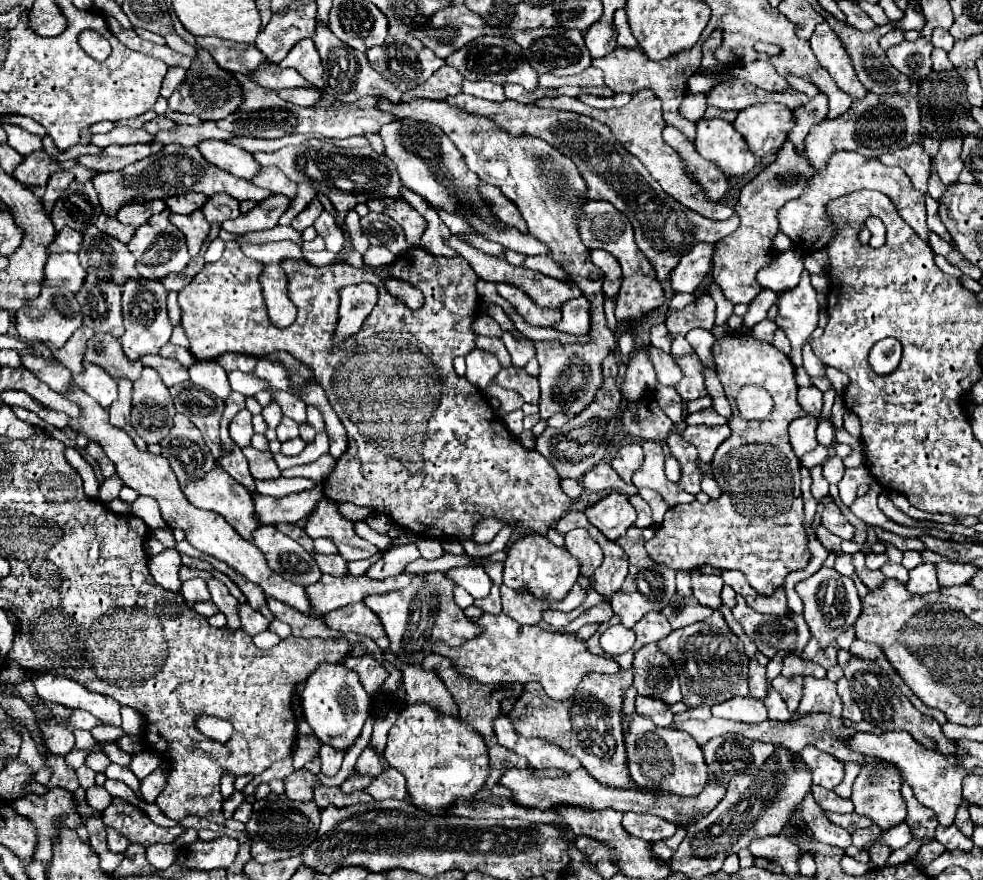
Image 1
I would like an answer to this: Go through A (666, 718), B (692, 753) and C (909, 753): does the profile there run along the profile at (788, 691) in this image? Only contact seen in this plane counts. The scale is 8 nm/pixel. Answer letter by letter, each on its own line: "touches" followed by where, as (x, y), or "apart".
A: apart
B: apart
C: apart

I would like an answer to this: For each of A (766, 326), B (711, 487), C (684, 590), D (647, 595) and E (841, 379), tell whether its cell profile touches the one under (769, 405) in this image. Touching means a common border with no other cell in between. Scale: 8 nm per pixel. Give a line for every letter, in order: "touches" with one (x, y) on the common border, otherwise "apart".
A: touches (760, 339)
B: touches (719, 487)
C: touches (684, 570)
D: touches (652, 558)
E: apart

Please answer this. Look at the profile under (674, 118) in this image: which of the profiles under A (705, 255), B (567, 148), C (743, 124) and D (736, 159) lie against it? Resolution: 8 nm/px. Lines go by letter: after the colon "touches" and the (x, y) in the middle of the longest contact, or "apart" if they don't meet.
A: apart
B: apart
C: apart
D: touches (695, 132)

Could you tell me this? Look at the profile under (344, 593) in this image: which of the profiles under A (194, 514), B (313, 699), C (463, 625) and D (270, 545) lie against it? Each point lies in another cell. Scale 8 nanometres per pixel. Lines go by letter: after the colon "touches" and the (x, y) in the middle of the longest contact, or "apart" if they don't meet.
A: touches (310, 605)
B: apart
C: touches (390, 591)
D: touches (315, 582)

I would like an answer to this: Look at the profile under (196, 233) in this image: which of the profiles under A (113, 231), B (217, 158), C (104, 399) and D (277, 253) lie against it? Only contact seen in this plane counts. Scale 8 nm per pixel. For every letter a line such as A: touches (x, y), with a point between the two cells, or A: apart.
A: apart
B: apart
C: apart
D: apart

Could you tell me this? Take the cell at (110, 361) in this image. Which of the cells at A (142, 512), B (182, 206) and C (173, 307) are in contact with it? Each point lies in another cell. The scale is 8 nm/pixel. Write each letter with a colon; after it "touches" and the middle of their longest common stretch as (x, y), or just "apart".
A: apart
B: apart
C: apart

